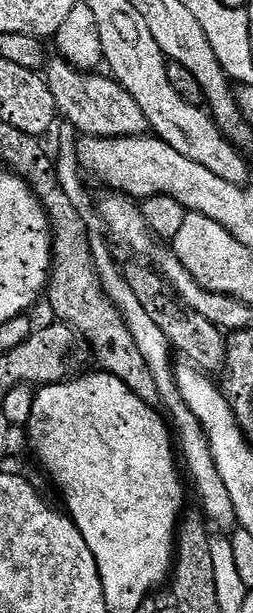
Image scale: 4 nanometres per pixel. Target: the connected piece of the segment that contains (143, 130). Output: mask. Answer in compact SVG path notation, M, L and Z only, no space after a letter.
M54 56L46 62L46 81L50 92L54 92L54 104L59 117L77 126L81 135L125 138L149 133L146 112L142 112L134 96L130 96L130 92L126 92L126 88L122 88L122 84L118 84L107 73L78 70L64 57Z

